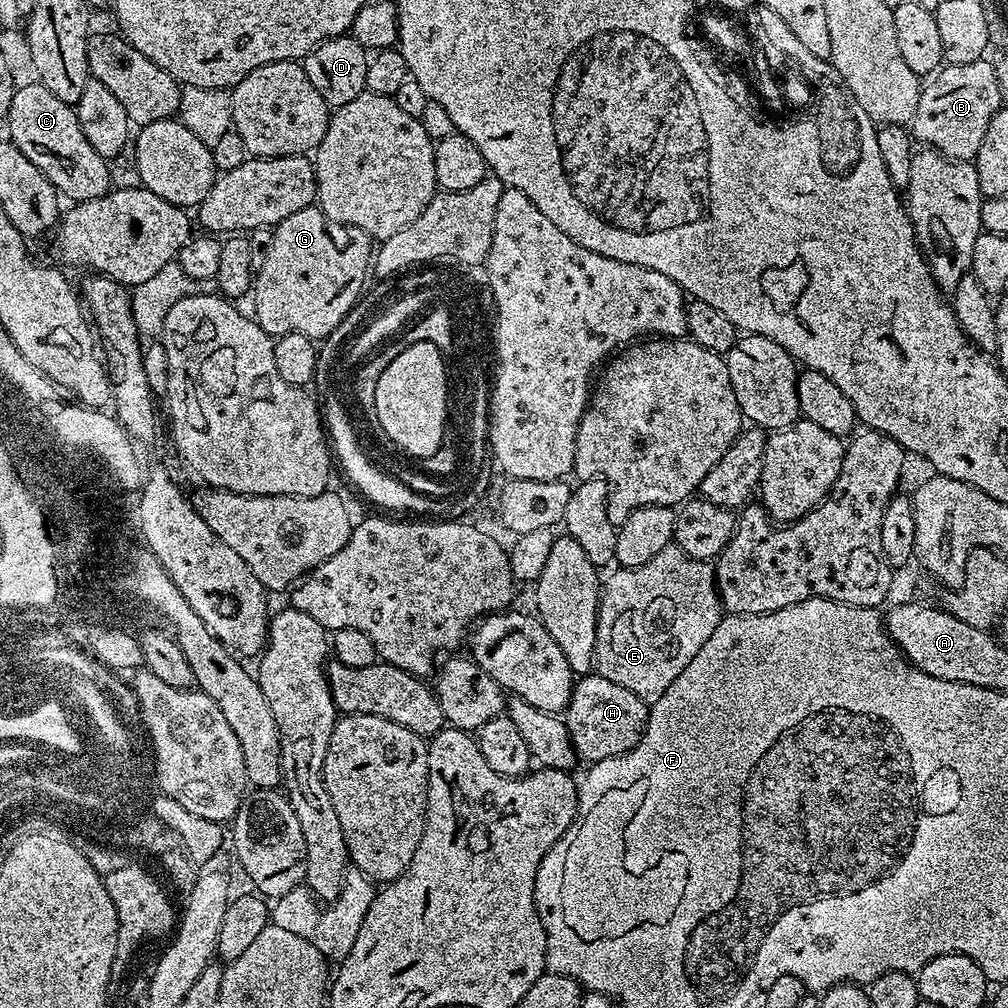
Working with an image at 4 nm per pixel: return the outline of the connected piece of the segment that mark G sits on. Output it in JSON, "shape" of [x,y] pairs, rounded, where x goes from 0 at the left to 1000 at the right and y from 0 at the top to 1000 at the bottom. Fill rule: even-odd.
{"shape":[[[316,205],[301,206],[296,212],[288,212],[280,221],[273,223],[272,240],[266,250],[261,251],[256,269],[252,274],[254,310],[252,316],[264,327],[264,331],[277,335],[284,331],[304,331],[311,335],[325,334],[336,325],[342,313],[357,298],[362,289],[361,277],[367,274],[367,263],[371,258],[370,239],[359,228],[346,222],[336,222],[317,209]]]}

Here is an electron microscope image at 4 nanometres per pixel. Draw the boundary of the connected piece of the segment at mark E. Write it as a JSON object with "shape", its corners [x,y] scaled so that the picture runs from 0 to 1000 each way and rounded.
{"shape":[[[665,539],[655,549],[649,550],[641,562],[612,563],[610,566],[597,579],[589,667],[613,681],[621,681],[621,685],[633,688],[633,692],[645,700],[661,688],[661,681],[681,665],[681,657],[696,645],[700,633],[704,633],[708,621],[712,621],[716,600],[710,587],[710,565],[703,557],[686,556],[670,539]]]}

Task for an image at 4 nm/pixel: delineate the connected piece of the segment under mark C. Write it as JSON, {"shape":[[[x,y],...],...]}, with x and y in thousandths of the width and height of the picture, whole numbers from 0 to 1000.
{"shape":[[[37,81],[17,87],[10,101],[6,122],[7,138],[22,149],[22,153],[26,153],[26,157],[30,157],[30,161],[42,169],[42,173],[46,173],[64,199],[78,200],[104,194],[112,186],[113,180],[107,172],[108,160],[99,155],[89,141],[85,141],[85,133],[81,133],[74,106],[62,101],[62,97],[54,97],[44,83]]]}

